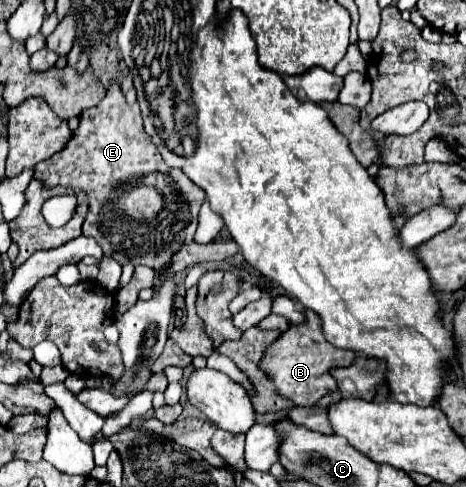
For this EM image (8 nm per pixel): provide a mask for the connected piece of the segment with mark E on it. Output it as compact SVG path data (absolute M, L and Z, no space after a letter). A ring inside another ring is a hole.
M118 82L110 84L106 98L96 108L88 108L80 114L80 126L74 132L72 140L66 144L62 152L38 164L36 178L44 180L48 188L62 186L62 188L84 190L90 198L90 210L88 210L88 218L84 222L82 234L92 236L102 246L104 254L114 256L120 264L128 264L130 260L132 264L146 264L154 270L164 268L184 242L194 240L194 232L198 226L198 210L200 210L200 204L206 200L204 190L198 188L190 178L182 178L182 176L178 178L176 174L176 180L174 180L172 168L162 160L156 144L152 144L150 134L144 130L144 120L142 120L138 102L128 104ZM166 180L170 184L176 182L176 186L180 186L178 194L182 200L186 200L186 210L184 210L184 204L170 204L166 200L164 186L162 186Z

